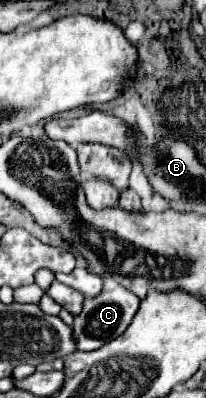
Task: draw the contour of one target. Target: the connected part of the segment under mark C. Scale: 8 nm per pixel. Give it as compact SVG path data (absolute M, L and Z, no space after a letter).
M117 287L113 291L103 291L97 297L87 297L83 303L81 315L77 315L75 323L73 323L77 351L95 351L95 349L103 347L107 341L119 337L129 327L133 315L139 309L139 303L141 303L141 299L135 293L127 291L125 287Z

